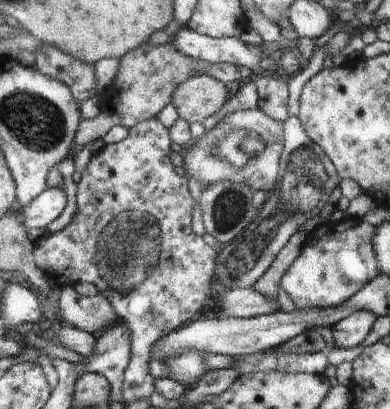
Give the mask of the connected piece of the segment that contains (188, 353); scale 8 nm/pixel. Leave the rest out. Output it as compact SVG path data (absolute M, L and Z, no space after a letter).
M185 350L177 356L171 356L167 360L163 360L169 369L168 377L183 384L186 388L191 388L194 384L199 382L199 378L205 372L213 372L205 360L207 352L201 350Z

